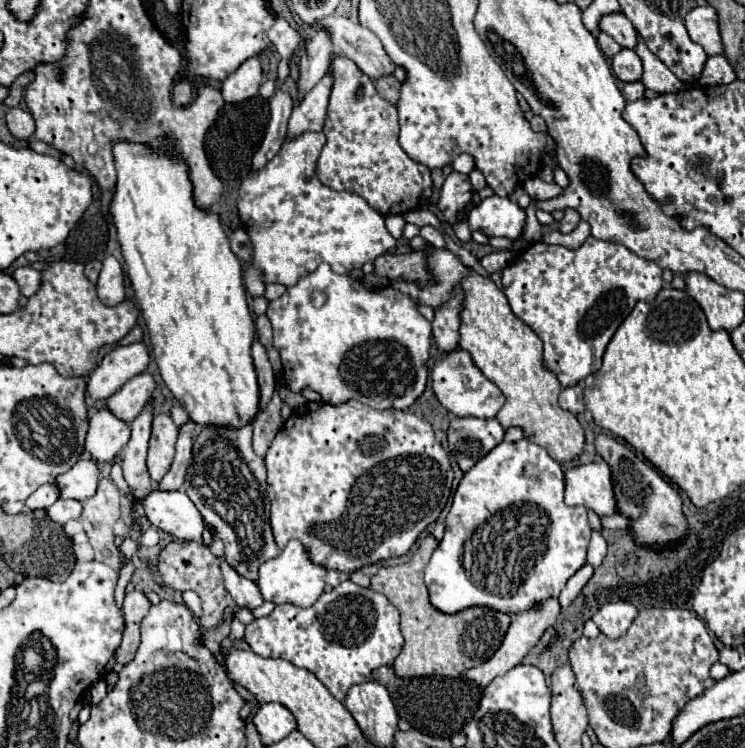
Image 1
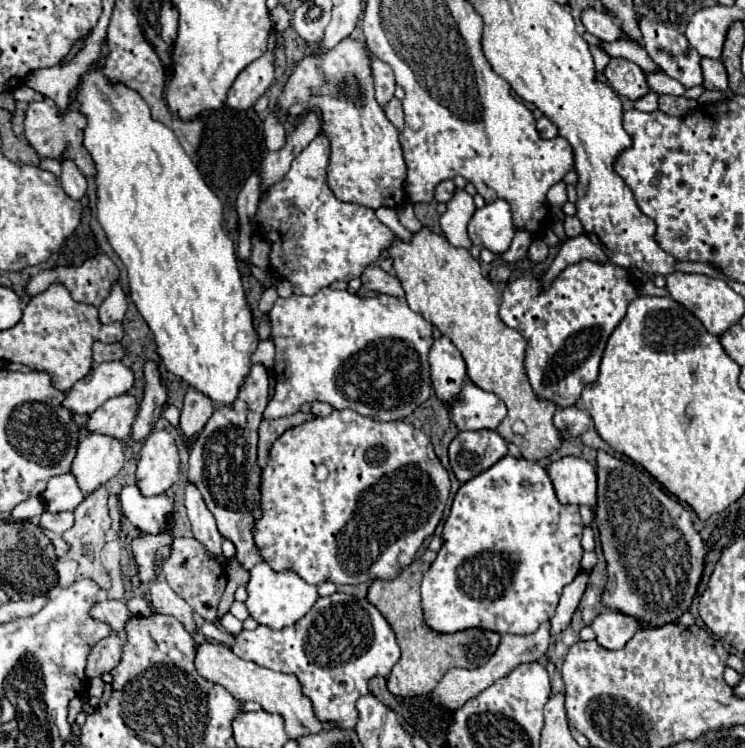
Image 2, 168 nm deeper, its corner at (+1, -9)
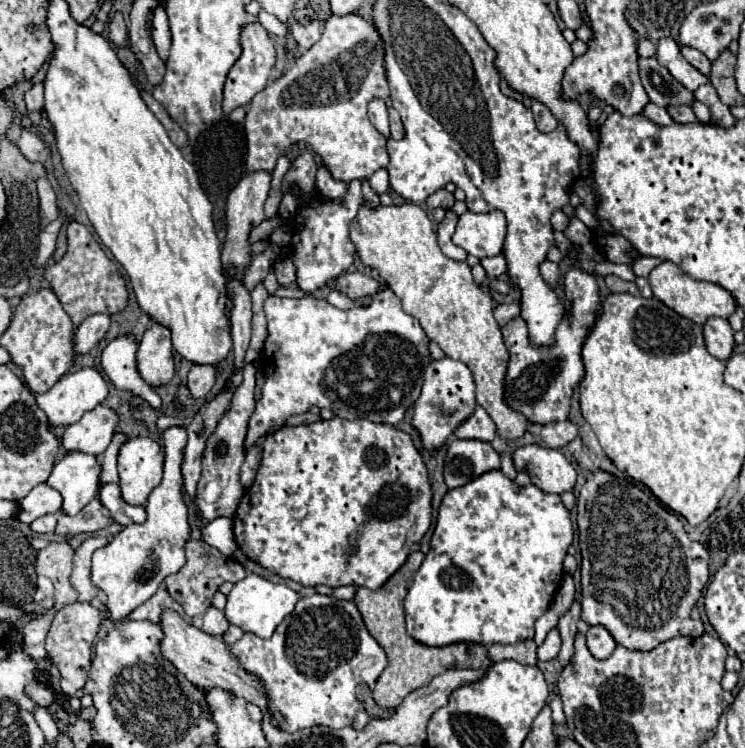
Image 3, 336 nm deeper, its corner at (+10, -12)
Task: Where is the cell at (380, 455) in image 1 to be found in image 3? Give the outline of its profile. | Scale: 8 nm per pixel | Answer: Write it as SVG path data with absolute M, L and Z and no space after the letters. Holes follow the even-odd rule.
M332 418L332 420L320 420L314 424L302 424L302 426L284 426L276 434L268 436L262 444L262 462L256 474L254 484L244 492L236 516L234 516L234 536L236 544L240 550L270 570L272 574L278 574L280 578L290 578L298 584L304 586L320 586L326 584L330 588L338 586L366 586L366 588L380 588L408 558L410 548L414 542L420 542L422 536L426 534L430 520L432 520L432 492L430 492L430 482L428 482L428 470L422 460L422 454L414 448L412 438L388 424L374 424L370 420L344 420L344 418Z

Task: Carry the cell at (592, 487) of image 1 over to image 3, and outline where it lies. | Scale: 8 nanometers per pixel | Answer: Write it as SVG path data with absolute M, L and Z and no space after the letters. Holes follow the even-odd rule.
M538 444L522 446L512 452L514 468L526 470L532 484L544 492L562 494L576 484L576 470L560 450L550 450Z

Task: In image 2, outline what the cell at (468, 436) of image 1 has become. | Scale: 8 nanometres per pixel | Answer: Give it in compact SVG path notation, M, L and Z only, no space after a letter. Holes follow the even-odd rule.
M461 431L449 445L449 463L459 483L465 483L495 465L505 453L507 443L497 431Z

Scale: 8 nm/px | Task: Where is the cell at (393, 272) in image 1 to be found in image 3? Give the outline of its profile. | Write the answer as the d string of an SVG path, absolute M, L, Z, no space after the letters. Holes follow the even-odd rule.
M346 272L332 282L332 288L346 294L352 300L356 300L356 298L362 298L362 296L376 294L380 290L380 282L376 282L374 278L360 274L360 272L352 272L352 274Z

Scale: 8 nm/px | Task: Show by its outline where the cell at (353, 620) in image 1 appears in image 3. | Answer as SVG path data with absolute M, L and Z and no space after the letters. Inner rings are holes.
M322 594L300 598L294 612L280 622L270 640L262 640L256 634L246 632L236 644L230 646L230 652L238 658L240 666L246 672L258 676L262 692L268 700L268 712L280 718L278 728L284 732L296 732L320 724L328 728L350 726L360 708L360 702L356 698L356 686L374 684L388 664L384 650L366 630L356 604Z

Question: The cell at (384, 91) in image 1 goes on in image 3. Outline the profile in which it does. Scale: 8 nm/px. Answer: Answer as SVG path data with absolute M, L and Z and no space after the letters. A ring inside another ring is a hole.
M390 108L390 130L392 130L394 140L400 140L404 136L404 126L402 126L400 114L394 108Z

